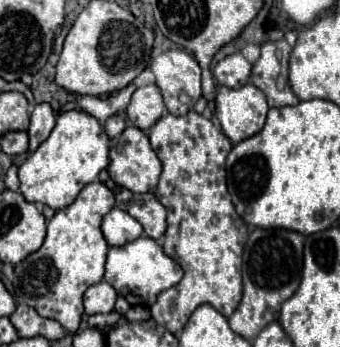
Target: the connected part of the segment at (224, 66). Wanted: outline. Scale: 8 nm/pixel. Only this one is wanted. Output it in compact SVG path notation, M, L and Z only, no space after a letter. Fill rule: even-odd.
M242 53L228 55L226 59L222 59L214 67L214 79L220 85L232 87L232 89L238 89L238 87L246 85L248 79L250 79L250 73L252 73L252 65L248 63L248 59Z

